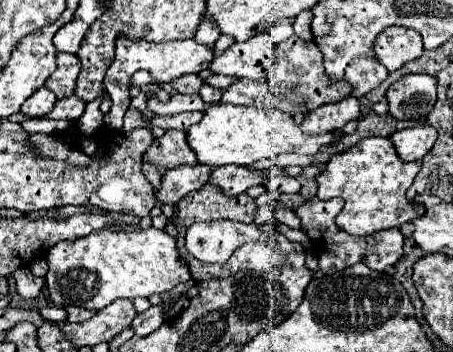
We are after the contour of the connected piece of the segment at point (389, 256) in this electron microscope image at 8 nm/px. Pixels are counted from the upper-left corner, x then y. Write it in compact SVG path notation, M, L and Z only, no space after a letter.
M313 197L313 199L301 203L295 209L297 217L301 219L303 231L313 241L315 255L319 259L319 269L325 275L331 275L335 271L343 271L343 269L347 269L349 265L355 265L355 263L365 263L371 269L385 271L387 267L395 265L403 257L405 235L399 229L385 229L385 231L373 233L373 235L363 237L363 239L353 237L353 235L347 235L345 231L341 231L337 227L337 223L335 223L335 217L341 213L341 205L343 205L343 201L339 197L337 199L329 199L329 201L321 201L321 199Z

